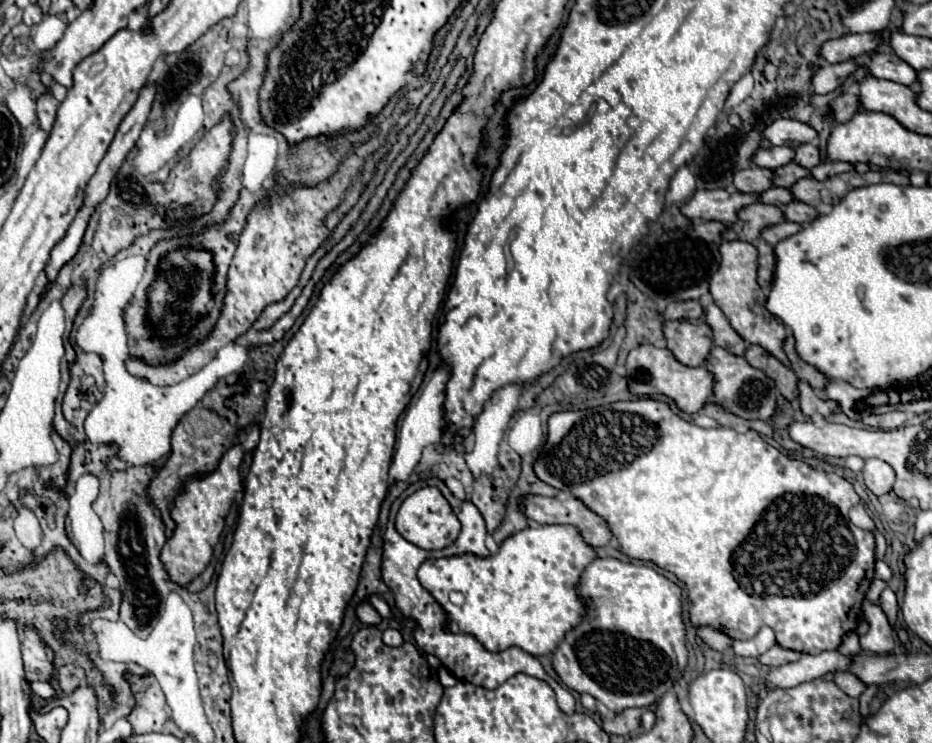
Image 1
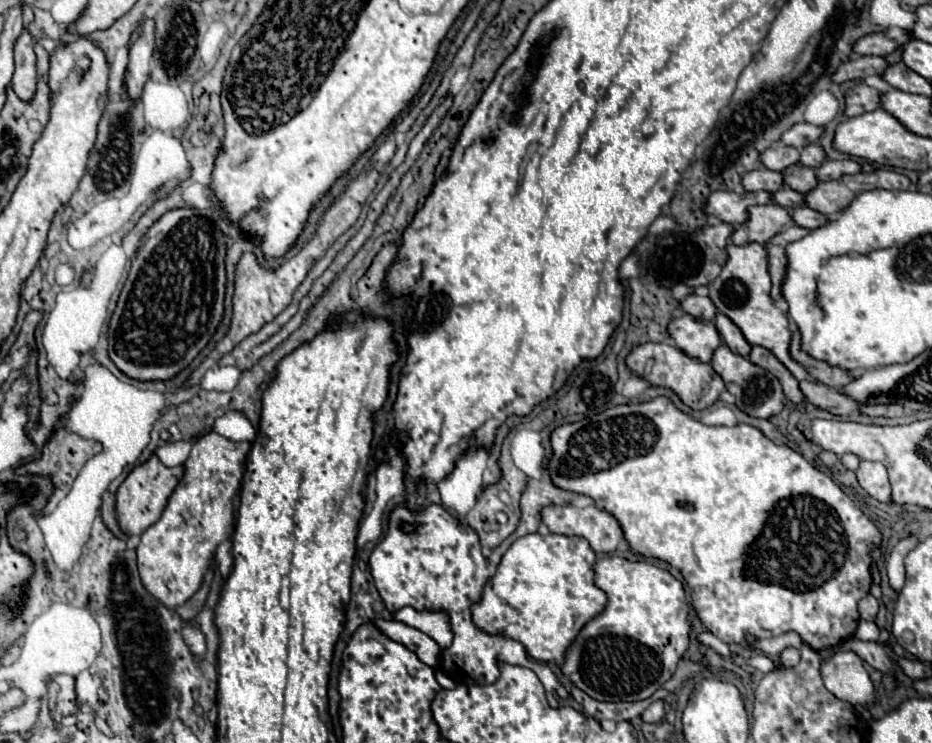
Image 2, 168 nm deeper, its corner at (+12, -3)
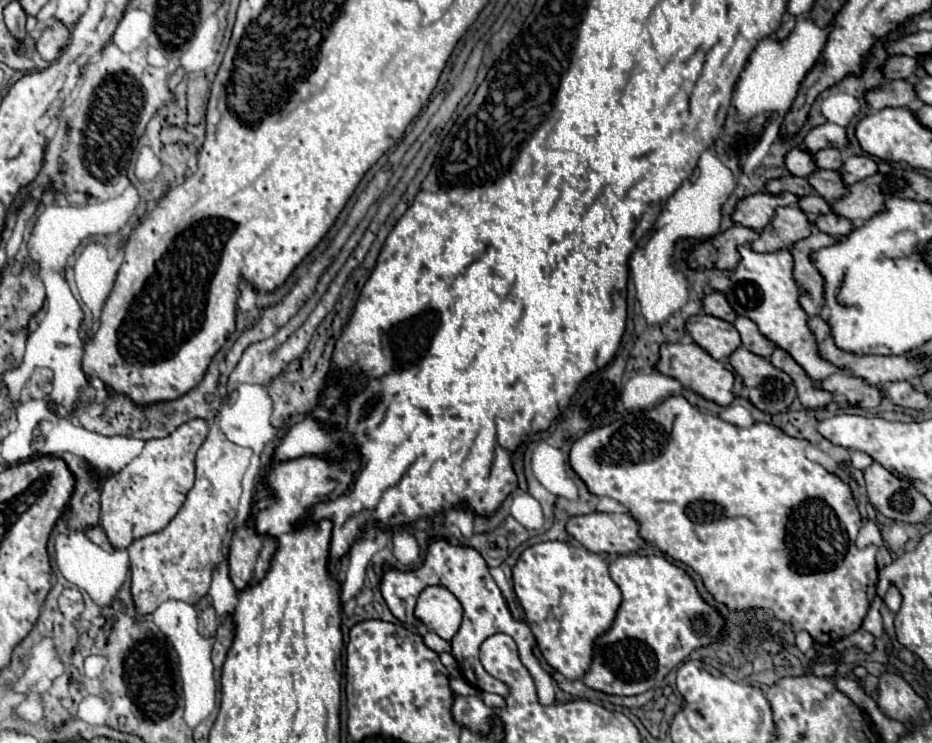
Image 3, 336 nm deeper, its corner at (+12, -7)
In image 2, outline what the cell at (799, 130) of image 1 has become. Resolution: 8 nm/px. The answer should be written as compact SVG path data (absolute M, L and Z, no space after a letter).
M798 123L794 125L792 129L788 129L782 137L782 141L790 147L796 147L796 149L802 149L806 145L812 145L812 143L818 143L818 139L822 137L824 129L822 127L816 127L816 125L810 125L810 123Z

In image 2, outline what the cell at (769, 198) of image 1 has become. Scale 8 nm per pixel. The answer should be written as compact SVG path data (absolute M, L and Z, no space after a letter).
M784 187L784 189L780 189L780 191L774 193L774 201L776 201L780 207L792 211L792 209L804 205L804 195L798 193L798 191L794 191L794 189L790 189L790 187L788 187L788 189Z

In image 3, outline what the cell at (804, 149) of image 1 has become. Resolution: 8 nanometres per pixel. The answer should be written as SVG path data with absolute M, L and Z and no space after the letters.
M822 149L814 153L814 161L818 169L834 169L838 171L842 167L842 157L838 149Z

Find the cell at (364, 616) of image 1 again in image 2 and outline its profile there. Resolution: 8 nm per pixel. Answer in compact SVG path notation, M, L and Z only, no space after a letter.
M378 619L376 625L380 625L380 629L384 629L384 633L388 633L388 637L392 637L394 641L400 641L402 645L408 645L408 649L412 649L420 657L420 661L436 667L442 649L426 633L422 633L422 631L410 627L410 625L404 625L400 621Z

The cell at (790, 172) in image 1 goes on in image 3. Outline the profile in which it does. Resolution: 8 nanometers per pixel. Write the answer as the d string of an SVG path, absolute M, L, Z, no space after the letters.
M816 169L812 175L806 177L808 183L812 185L812 189L826 201L834 201L834 199L840 199L842 195L846 195L846 187L840 179L840 173L836 171L822 171L822 169Z

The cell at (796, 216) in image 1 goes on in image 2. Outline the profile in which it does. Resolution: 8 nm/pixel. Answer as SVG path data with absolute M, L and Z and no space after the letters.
M806 205L796 207L792 211L792 219L794 219L794 223L798 223L800 227L806 227L806 229L818 229L818 227L822 227L822 225L828 223L826 215L818 213L818 211L814 211L814 209L806 207Z

